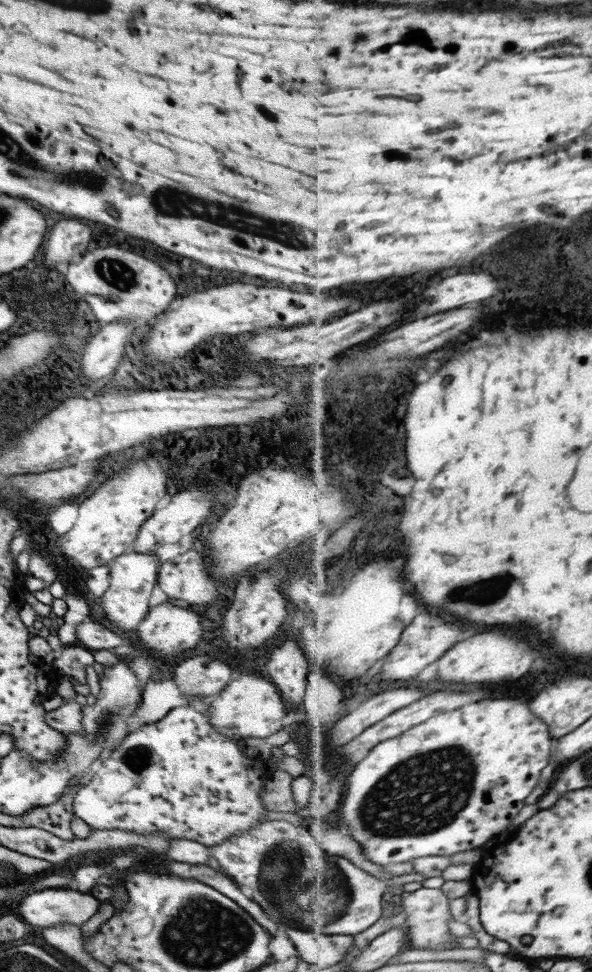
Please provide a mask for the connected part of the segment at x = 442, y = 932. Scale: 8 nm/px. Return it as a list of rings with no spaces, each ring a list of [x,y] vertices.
[[[421,888],[416,891],[403,892],[401,894],[402,910],[405,914],[403,920],[408,929],[407,945],[411,949],[419,950],[449,950],[459,946],[456,942],[456,936],[449,932],[449,921],[451,917],[451,910],[449,904],[451,899],[445,896],[444,889],[435,888]]]

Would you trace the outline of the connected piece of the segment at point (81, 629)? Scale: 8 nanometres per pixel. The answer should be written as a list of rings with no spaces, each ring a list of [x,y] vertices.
[[[85,620],[75,627],[75,636],[78,644],[90,651],[113,650],[121,646],[121,640],[115,632],[94,621]]]

